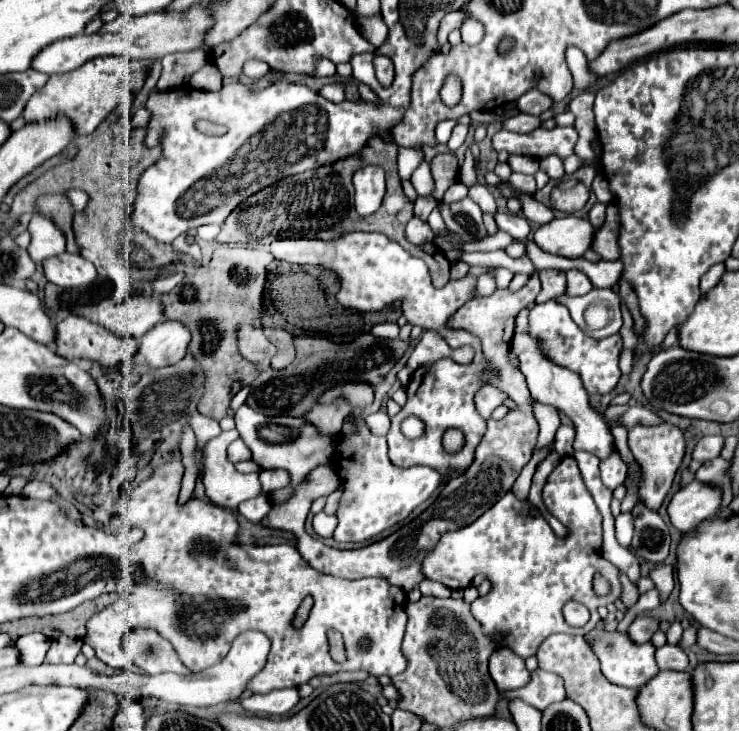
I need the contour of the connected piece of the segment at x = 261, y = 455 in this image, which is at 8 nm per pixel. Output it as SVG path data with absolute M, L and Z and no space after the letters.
M242 405L236 415L236 429L240 433L240 439L246 443L246 447L252 451L252 461L260 469L286 469L290 473L290 485L288 487L272 492L268 499L273 507L282 503L294 493L294 485L300 483L308 471L312 471L318 465L330 463L330 457L334 453L334 435L318 435L316 429L306 423L302 417L266 417L262 413L256 413L248 405Z

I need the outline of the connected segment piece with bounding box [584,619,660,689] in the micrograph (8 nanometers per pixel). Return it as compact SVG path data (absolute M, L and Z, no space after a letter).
M600 619L596 623L596 627L584 637L590 643L594 655L598 657L604 677L608 681L616 683L616 685L630 687L630 689L640 689L644 683L648 683L648 679L652 679L660 671L656 661L654 661L656 647L650 641L648 643L632 643L632 639L628 639L628 633L620 633L620 631L608 633L604 629L604 619Z

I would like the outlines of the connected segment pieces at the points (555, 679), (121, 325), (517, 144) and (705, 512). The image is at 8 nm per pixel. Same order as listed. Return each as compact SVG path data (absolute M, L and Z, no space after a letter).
M544 669L532 671L532 677L526 687L514 689L514 691L504 691L502 697L512 701L512 699L524 699L524 703L536 707L536 709L546 709L550 703L564 699L566 691L562 685L562 679L558 675L552 675Z
M158 295L128 297L118 307L118 315L110 323L106 323L108 331L140 339L148 329L152 329L162 319L162 305L160 301L156 301L156 297Z
M554 127L554 129L534 129L532 133L512 133L498 131L492 137L492 145L496 151L508 151L530 157L546 157L550 153L560 155L560 159L572 155L578 133L574 127Z
M694 479L690 485L674 493L666 511L668 511L670 523L680 533L690 533L704 519L712 517L718 505L720 505L720 491L716 491L716 487L704 485Z

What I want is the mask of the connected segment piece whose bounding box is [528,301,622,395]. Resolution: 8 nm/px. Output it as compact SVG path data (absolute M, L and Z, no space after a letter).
M546 301L542 305L536 305L530 311L528 325L530 325L528 333L534 339L540 339L540 345L544 347L544 351L548 351L548 359L552 359L552 363L560 363L560 367L568 367L570 371L576 371L580 375L586 393L604 395L616 387L622 375L618 367L618 357L622 349L620 335L612 335L612 337L598 339L598 341L592 337L586 337L582 329L572 321L568 307L556 301Z

